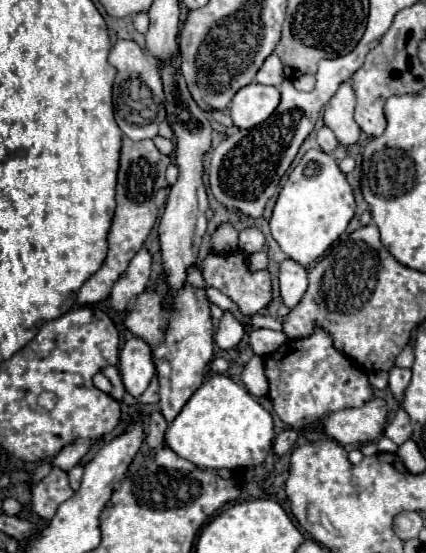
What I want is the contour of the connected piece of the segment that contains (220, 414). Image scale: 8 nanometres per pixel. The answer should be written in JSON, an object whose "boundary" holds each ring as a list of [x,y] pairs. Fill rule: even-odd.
{"boundary":[[[223,374],[205,380],[165,432],[165,442],[173,452],[199,468],[215,470],[245,470],[261,464],[273,448],[273,438],[271,414],[247,392],[245,386],[235,384]]]}

